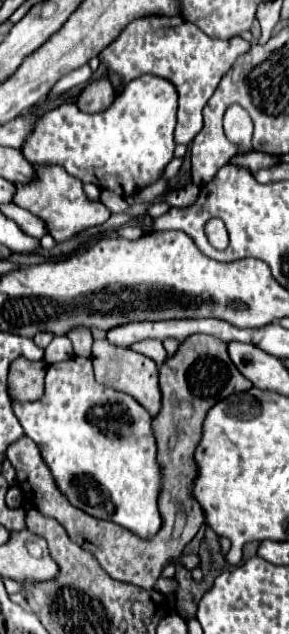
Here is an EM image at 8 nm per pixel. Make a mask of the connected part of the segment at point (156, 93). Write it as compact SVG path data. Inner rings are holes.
M145 74L135 82L129 82L121 96L113 100L113 104L97 114L81 112L75 104L61 104L59 108L43 114L35 124L31 138L23 146L23 156L31 164L41 166L63 166L71 176L79 178L83 184L91 182L101 190L111 190L123 198L133 196L135 192L155 184L163 176L163 168L173 160L175 152L175 124L177 124L177 88L159 76Z

